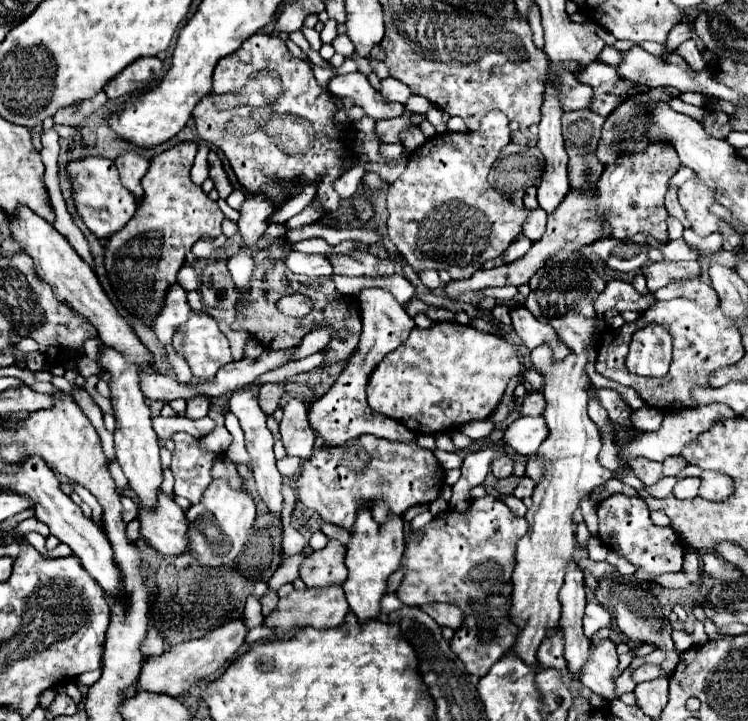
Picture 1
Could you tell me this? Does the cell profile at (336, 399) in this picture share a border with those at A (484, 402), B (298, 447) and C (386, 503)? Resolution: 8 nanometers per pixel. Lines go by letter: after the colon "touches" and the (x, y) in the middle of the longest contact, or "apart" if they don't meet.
A: touches (366, 394)
B: touches (309, 423)
C: touches (374, 435)

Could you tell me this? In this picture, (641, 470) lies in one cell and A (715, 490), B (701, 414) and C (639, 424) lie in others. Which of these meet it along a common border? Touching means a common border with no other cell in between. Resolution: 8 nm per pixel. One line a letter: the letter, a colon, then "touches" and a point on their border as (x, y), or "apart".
A: apart
B: touches (645, 458)
C: apart

